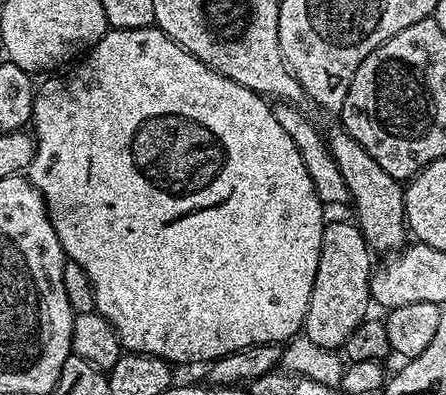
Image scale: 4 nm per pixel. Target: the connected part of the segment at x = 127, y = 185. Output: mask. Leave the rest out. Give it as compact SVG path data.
M158 26L111 28L95 43L94 48L75 63L79 62L80 64L73 65L64 76L48 75L44 79L48 80L44 84L40 83L35 89L35 101L31 115L35 138L35 157L31 160L29 179L31 185L43 195L43 201L47 203L47 213L51 216L55 233L63 247L64 257L70 263L81 266L85 270L85 274L89 274L89 282L93 282L95 311L101 313L115 327L124 349L129 352L144 352L150 356L159 356L168 364L178 366L178 364L199 364L202 360L204 362L219 360L230 352L258 344L282 345L292 336L300 335L303 319L309 310L309 298L313 294L313 282L317 278L317 262L321 254L321 234L325 223L325 217L323 217L325 206L317 198L317 190L313 190L313 178L309 178L309 170L305 170L305 162L301 162L301 154L297 150L297 146L293 146L293 138L289 138L289 134L285 134L285 130L281 130L281 126L277 123L272 105L253 90L225 78L225 74L213 70L205 62L201 62L193 54L189 54L189 50L182 48L176 40L170 40Z

